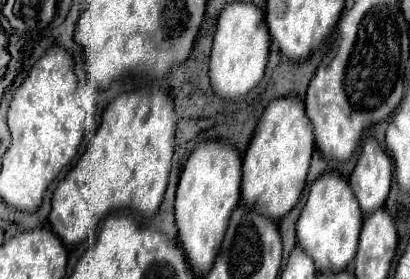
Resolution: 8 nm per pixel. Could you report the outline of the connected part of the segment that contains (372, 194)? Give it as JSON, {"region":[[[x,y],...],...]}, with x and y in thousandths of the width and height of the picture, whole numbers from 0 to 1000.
{"region":[[[898,491],[883,556],[854,627],[854,670],[888,771],[927,749],[956,663],[956,570],[912,491]]]}

